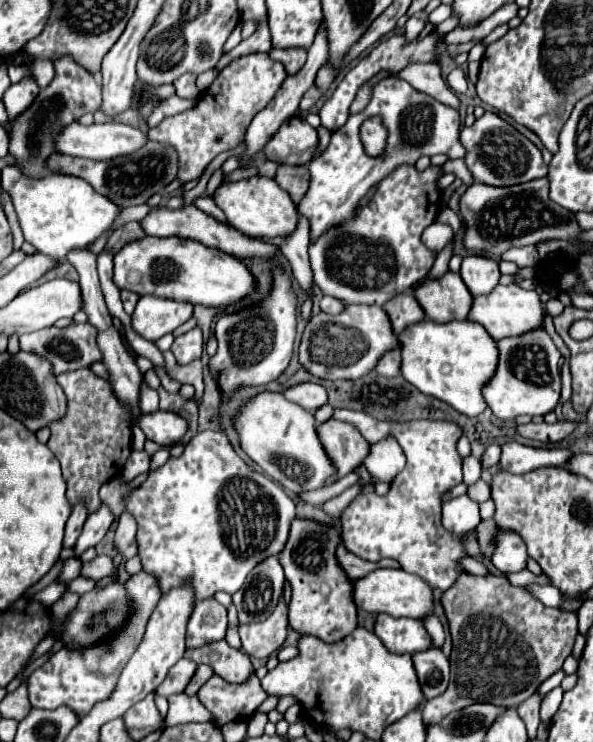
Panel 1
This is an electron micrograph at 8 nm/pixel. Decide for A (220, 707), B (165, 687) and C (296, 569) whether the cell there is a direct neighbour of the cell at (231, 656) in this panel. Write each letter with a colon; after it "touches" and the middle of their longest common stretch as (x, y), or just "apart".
A: touches (230, 680)
B: touches (191, 660)
C: apart

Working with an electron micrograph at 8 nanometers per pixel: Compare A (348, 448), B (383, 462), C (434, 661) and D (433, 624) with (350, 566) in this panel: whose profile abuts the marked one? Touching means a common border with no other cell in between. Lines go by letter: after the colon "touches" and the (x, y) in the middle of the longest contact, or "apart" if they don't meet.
A: apart
B: apart
C: apart
D: apart

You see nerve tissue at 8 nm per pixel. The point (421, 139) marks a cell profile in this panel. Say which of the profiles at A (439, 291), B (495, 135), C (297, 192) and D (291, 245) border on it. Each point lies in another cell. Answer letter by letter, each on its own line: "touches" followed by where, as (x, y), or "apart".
A: apart
B: touches (461, 144)
C: touches (308, 184)
D: touches (309, 225)

